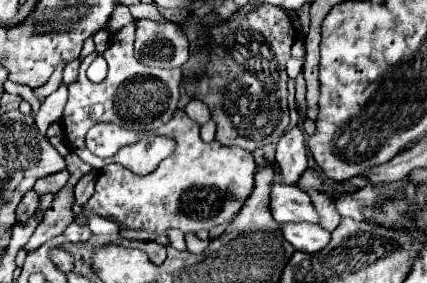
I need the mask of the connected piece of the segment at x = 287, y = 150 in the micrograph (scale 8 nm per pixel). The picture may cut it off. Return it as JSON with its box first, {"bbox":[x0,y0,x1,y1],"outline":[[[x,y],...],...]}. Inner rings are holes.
{"bbox":[275,127,307,185],"outline":[[[297,127],[293,131],[287,131],[281,141],[277,143],[275,163],[281,169],[283,183],[295,185],[301,177],[301,173],[307,169],[307,147],[305,147],[305,135]]]}

